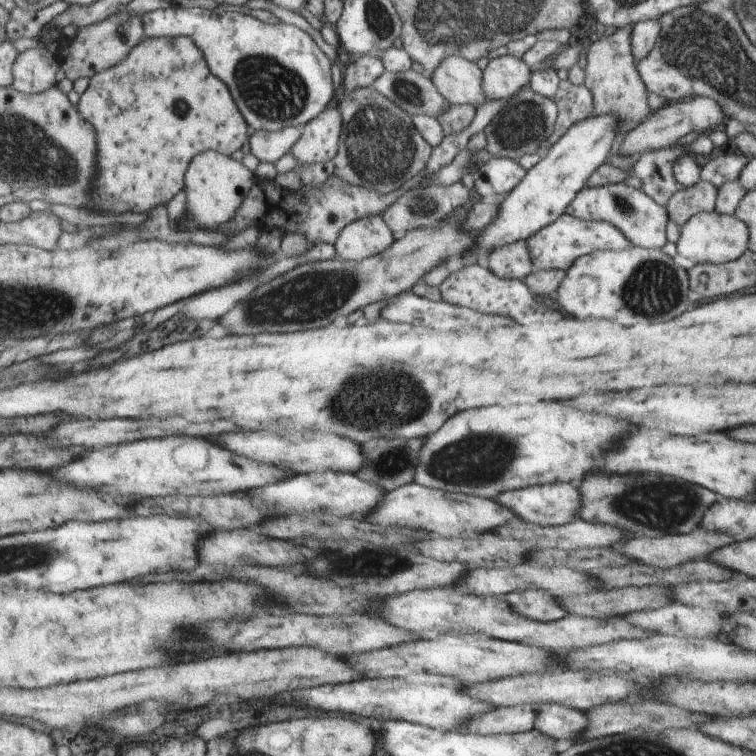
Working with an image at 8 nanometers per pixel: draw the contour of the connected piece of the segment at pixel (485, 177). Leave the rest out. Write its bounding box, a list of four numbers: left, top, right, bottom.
[475,157,526,197]

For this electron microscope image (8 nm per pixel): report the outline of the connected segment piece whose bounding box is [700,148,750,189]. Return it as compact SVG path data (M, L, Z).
M732 148L726 154L718 156L718 158L711 158L701 168L700 178L702 181L710 182L713 187L719 189L725 183L739 179L749 160L750 158Z

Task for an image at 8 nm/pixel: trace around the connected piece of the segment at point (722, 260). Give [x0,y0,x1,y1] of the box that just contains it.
[675,212,749,265]

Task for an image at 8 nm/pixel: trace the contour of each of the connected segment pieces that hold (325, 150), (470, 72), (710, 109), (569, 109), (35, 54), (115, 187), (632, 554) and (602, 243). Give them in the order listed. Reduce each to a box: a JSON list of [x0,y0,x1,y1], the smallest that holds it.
[[291,108,344,168],[430,55,490,108],[616,96,727,158],[540,80,593,154],[14,43,63,95],[78,36,248,215],[618,527,737,569],[526,214,633,270]]

